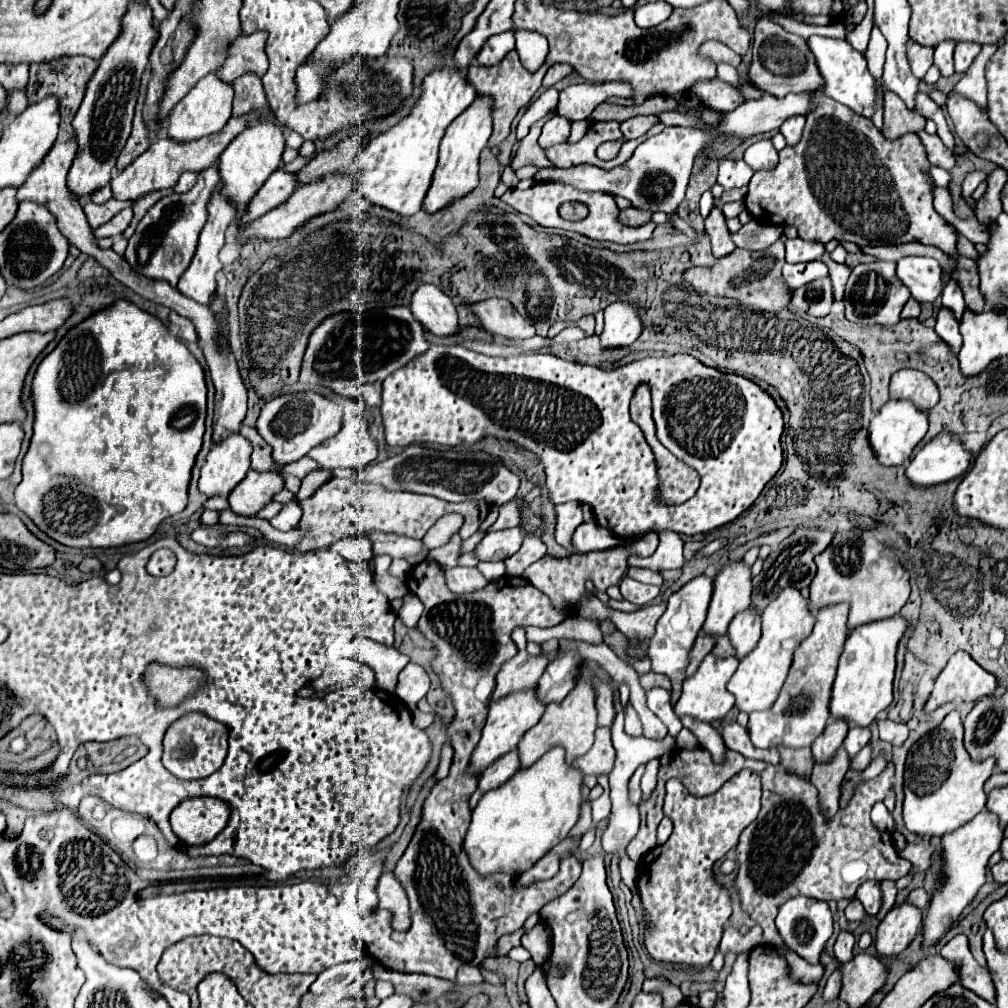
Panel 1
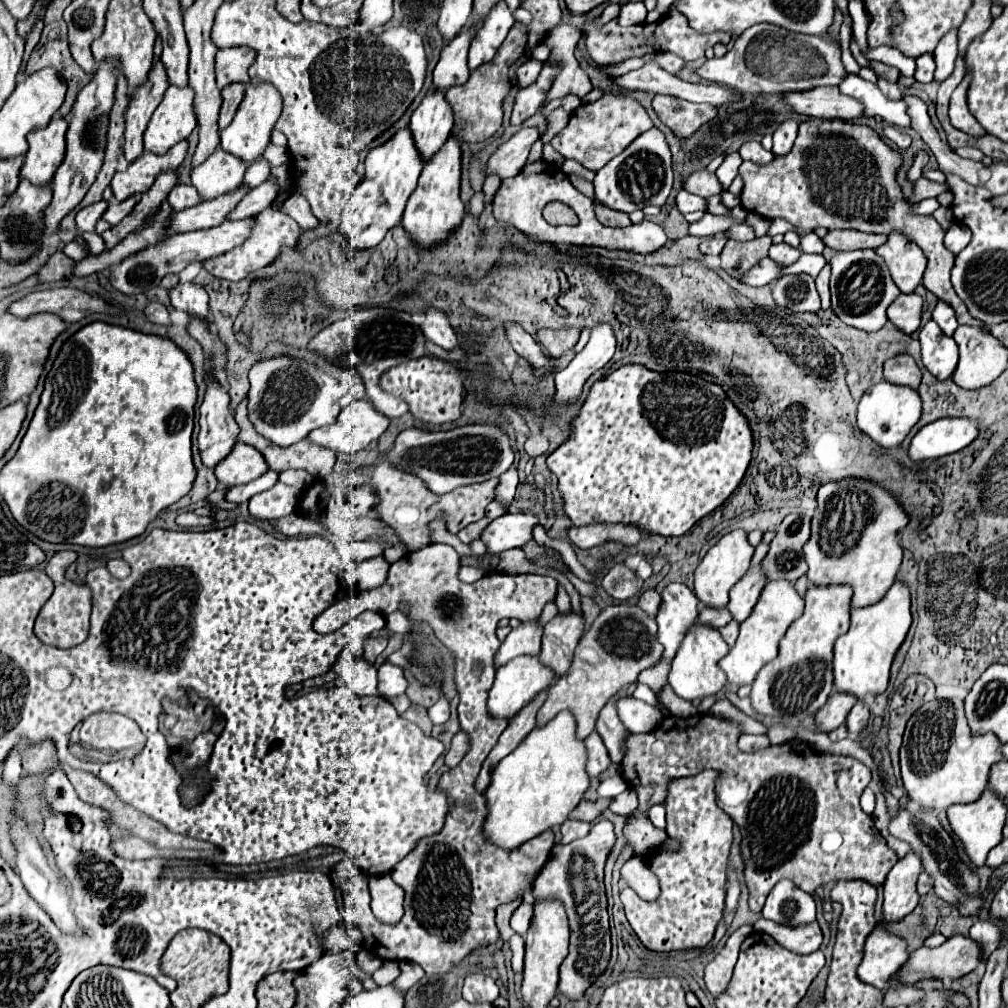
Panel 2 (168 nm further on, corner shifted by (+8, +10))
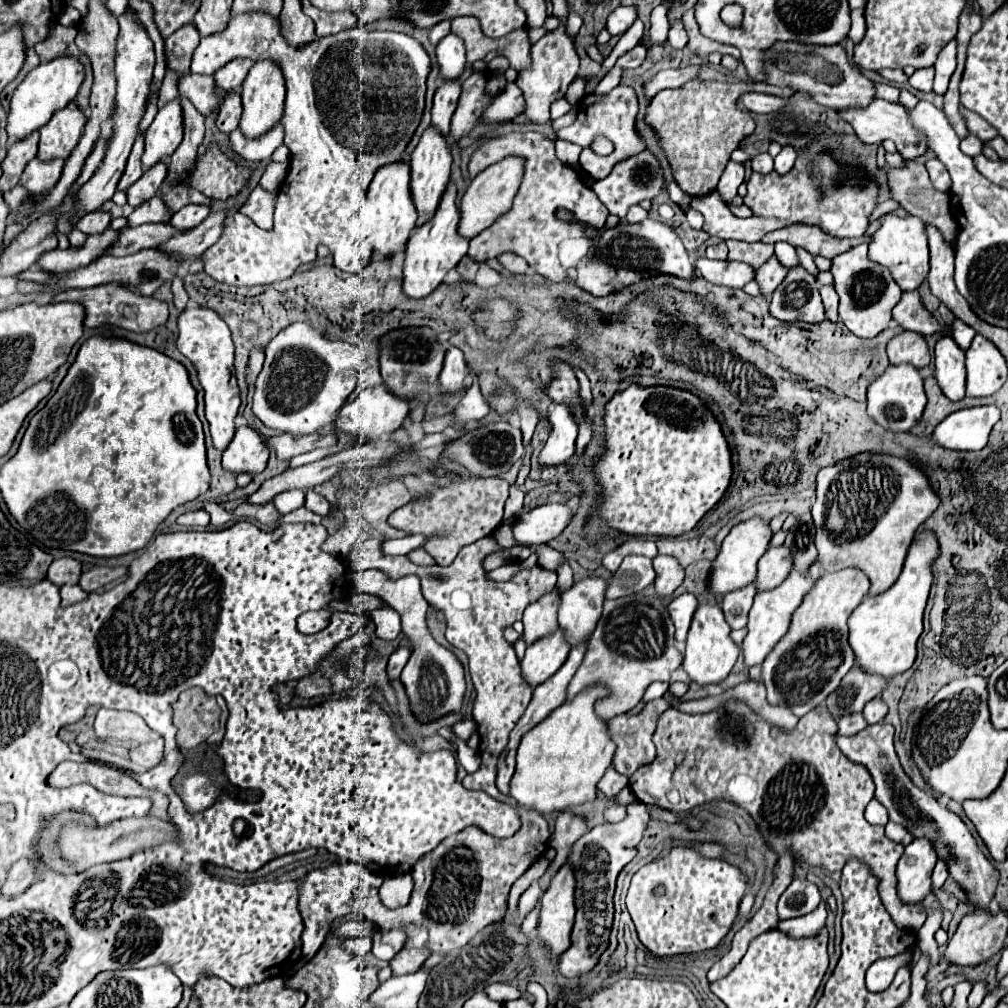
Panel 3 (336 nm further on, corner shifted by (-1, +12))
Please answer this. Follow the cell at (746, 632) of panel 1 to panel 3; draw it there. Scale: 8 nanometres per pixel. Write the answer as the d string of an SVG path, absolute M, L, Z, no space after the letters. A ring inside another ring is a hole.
M770 547L758 561L758 571L756 571L756 591L770 591L778 587L790 573L792 569L792 559L790 551L786 547Z

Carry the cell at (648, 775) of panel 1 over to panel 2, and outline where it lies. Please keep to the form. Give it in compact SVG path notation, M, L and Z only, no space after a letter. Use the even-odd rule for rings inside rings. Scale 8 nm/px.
M627 789L623 791L621 795L617 795L613 799L613 803L609 805L609 809L617 815L623 815L623 817L629 817L629 813L633 813L637 809L637 795L633 789Z

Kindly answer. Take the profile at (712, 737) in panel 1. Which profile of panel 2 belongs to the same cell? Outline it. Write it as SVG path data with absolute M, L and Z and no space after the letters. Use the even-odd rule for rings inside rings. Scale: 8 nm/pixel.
M673 583L665 587L657 615L659 641L665 647L665 659L675 657L681 637L685 637L689 625L697 621L697 603L699 599L693 595L693 591L689 591L687 585Z

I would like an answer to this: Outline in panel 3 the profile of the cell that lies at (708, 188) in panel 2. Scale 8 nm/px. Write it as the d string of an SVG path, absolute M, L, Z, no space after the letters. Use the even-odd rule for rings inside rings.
M694 79L678 89L660 91L650 101L650 105L646 109L646 123L650 123L658 131L658 135L662 139L662 147L666 151L666 157L672 165L674 179L688 195L700 197L700 195L714 191L724 167L730 161L730 153L738 147L740 139L744 139L746 135L750 135L754 131L752 117L746 111L740 111L736 105L738 93L742 93L746 89L750 89L748 83L718 83L718 81Z

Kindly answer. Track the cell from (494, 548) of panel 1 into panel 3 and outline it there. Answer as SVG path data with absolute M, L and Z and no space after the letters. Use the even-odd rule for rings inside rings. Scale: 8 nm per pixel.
M546 503L524 513L512 527L514 539L522 545L542 545L558 537L570 521L570 511L562 503Z

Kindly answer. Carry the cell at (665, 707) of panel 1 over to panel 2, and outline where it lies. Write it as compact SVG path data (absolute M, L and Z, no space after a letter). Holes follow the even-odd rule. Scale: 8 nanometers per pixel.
M637 683L637 689L633 691L633 697L635 697L635 699L641 699L641 701L645 701L645 703L649 703L649 705L655 705L655 707L657 707L657 697L655 697L655 693L653 693L647 685L643 685L643 683Z

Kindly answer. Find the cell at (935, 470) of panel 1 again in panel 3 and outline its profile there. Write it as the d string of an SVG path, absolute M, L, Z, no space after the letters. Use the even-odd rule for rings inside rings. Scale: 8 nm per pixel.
M996 405L960 409L950 413L932 433L934 443L954 451L978 451L986 447L994 423L1000 419Z

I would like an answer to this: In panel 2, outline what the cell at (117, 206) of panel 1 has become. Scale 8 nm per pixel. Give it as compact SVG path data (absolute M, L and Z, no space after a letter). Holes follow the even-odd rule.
M99 201L89 207L83 207L77 213L77 229L79 231L95 231L95 223L101 219L105 209L107 209L107 201Z

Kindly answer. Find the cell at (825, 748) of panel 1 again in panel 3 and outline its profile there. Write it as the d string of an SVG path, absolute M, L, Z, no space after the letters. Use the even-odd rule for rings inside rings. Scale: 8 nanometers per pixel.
M852 667L842 679L840 687L826 699L832 717L838 721L842 715L860 713L866 701L880 695L886 679L876 675L864 675L858 667Z

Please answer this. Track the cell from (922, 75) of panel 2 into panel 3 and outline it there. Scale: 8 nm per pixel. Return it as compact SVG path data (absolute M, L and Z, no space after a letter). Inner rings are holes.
M924 67L924 69L918 69L910 81L908 81L914 89L920 89L920 91L932 91L932 83L934 83L934 67Z

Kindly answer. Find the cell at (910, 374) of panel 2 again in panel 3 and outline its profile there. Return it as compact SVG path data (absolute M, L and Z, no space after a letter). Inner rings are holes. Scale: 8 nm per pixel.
M910 331L900 333L898 337L894 337L888 343L888 357L890 357L892 365L910 363L918 369L928 367L930 361L932 361L924 337L918 335L918 333L910 333Z

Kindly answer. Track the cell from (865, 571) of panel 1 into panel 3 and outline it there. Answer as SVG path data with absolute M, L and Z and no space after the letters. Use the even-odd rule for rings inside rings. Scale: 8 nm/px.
M860 453L838 465L820 469L812 517L816 525L816 549L822 571L832 573L846 567L860 569L872 583L868 595L884 593L900 577L908 547L912 545L918 527L932 515L932 511L936 511L938 503L940 501L928 485L926 475L906 459L878 453Z

